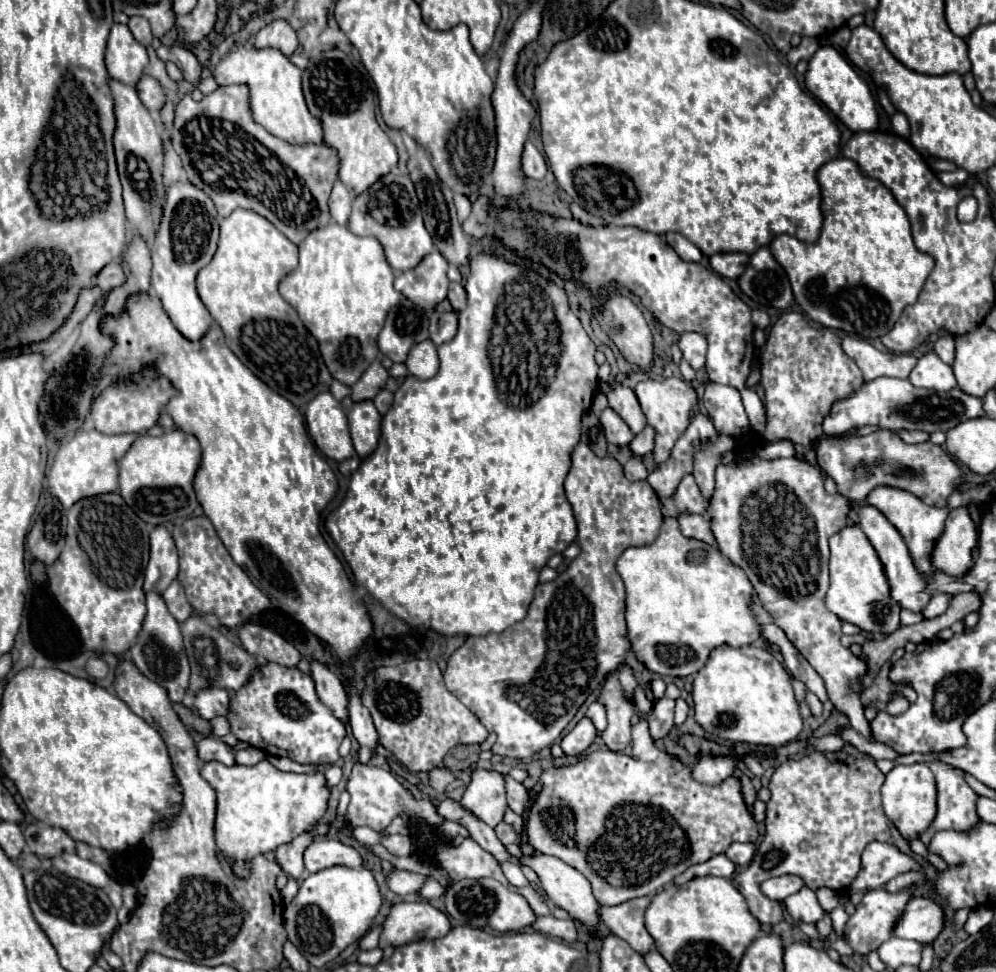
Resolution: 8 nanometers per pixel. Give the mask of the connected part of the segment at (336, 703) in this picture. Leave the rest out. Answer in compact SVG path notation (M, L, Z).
M310 662L310 674L314 678L314 684L316 684L316 692L320 696L320 700L330 706L330 710L334 710L334 716L348 724L348 696L346 696L346 690L340 682L340 678L330 672L324 664L320 662Z

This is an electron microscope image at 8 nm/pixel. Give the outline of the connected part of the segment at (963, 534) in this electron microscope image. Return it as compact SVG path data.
M966 506L954 508L948 514L946 530L934 546L934 566L950 576L964 576L972 566L972 550L978 544L978 528Z

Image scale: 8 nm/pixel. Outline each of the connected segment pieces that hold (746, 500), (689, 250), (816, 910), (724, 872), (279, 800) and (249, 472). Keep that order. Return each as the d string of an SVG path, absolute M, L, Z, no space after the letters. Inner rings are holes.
M744 448L740 454L736 462L718 466L716 488L706 508L718 548L746 572L772 622L784 630L796 650L824 678L834 708L850 718L854 730L874 740L864 718L860 692L852 688L854 680L866 676L868 666L842 646L842 622L824 604L828 590L828 540L846 526L850 502L842 494L828 494L820 468L806 460L764 460L756 456L754 448Z
M670 232L670 234L666 234L666 242L678 252L678 256L682 260L686 260L686 262L700 262L702 260L702 252L690 240L686 240L682 234Z
M802 888L796 894L782 900L784 910L796 920L796 922L816 922L824 916L824 910L818 904L816 894L810 888Z
M718 854L714 858L710 858L708 862L704 864L696 864L696 866L690 866L688 870L684 870L682 874L678 874L678 878L674 878L672 884L686 884L688 880L692 878L698 878L698 876L722 876L722 878L728 878L732 872L734 872L734 862L730 862L724 854Z
M262 760L254 766L224 766L220 762L206 762L202 766L202 778L210 782L210 786L218 794L218 810L216 810L216 842L224 856L234 860L234 872L236 876L248 874L248 860L276 850L282 844L288 844L294 840L294 836L300 836L304 832L310 832L320 818L328 810L328 798L330 788L326 786L324 772L314 774L292 774L292 772L280 772L270 762Z
M150 294L128 298L126 312L118 318L104 316L102 330L116 340L116 346L104 364L106 372L116 374L118 380L136 380L140 378L140 370L152 364L158 374L166 376L178 388L180 396L174 396L168 402L166 412L180 430L194 434L200 440L202 464L194 478L194 490L232 560L250 574L254 584L274 602L274 608L288 612L314 636L324 640L342 662L350 662L350 658L362 650L362 642L374 632L374 624L366 604L356 596L356 588L342 562L320 532L320 514L334 498L338 480L326 458L318 454L310 440L302 414L286 398L256 378L230 352L220 326L212 326L200 342L190 342L174 328L158 298Z

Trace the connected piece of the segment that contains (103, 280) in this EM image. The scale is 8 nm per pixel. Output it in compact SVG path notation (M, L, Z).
M120 262L108 264L108 266L96 276L96 286L100 286L104 292L110 292L110 290L122 286L122 282L126 282L126 276L124 276L124 270L122 270Z

